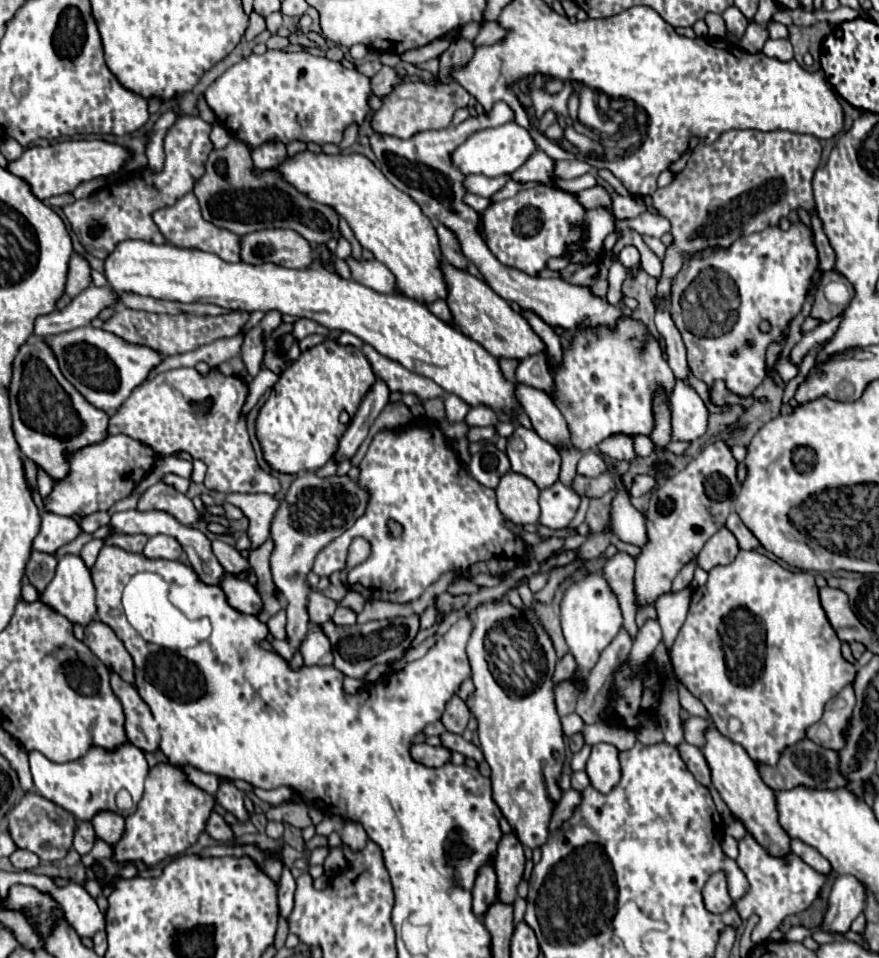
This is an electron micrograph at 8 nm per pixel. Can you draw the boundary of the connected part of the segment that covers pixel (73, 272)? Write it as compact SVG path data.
M73 253L71 261L69 261L69 275L67 275L67 287L63 297L57 301L57 309L63 309L67 303L71 303L71 299L75 299L75 295L79 295L81 291L85 291L91 285L91 267L89 261L79 255Z

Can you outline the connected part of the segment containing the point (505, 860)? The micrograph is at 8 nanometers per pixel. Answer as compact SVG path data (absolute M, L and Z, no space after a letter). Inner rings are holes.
M515 833L503 835L497 847L495 857L495 873L497 873L497 899L501 903L513 905L517 899L517 885L523 879L525 855L523 845L515 837Z

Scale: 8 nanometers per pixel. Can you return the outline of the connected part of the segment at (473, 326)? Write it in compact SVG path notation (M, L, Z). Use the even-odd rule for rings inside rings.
M443 263L441 269L443 269L445 281L449 285L447 305L453 313L453 319L455 319L455 325L459 327L459 331L463 331L467 337L471 337L481 347L485 347L493 357L525 359L527 355L539 355L539 351L547 351L545 343L529 327L529 323L523 319L523 315L513 311L505 299L499 299L499 295L495 295L495 291L491 291L491 287L487 287L485 281L479 281L471 273L451 267L449 263Z

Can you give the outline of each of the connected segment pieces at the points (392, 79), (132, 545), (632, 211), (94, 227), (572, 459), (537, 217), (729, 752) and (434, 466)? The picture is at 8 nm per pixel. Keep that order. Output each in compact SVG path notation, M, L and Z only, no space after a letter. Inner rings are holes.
M383 67L375 77L371 77L371 87L373 87L373 93L377 97L387 97L395 85L403 83L403 81L409 81L409 77L401 77L393 67Z
M115 533L109 539L105 539L105 543L121 547L121 549L131 551L131 553L141 553L145 543L147 543L147 539L149 539L147 535L121 535L121 533Z
M611 193L613 199L613 213L617 219L631 219L647 211L643 199L625 199L619 193Z
M181 115L165 135L165 165L161 173L143 171L137 175L137 179L131 179L129 175L115 185L97 189L87 199L79 199L73 205L65 205L63 211L87 253L99 259L107 259L107 255L115 251L117 243L125 239L143 239L155 245L167 245L167 239L163 239L151 215L153 211L169 207L185 193L189 193L193 189L195 179L203 175L207 155L213 149L209 133L211 125L205 123L201 117Z
M559 449L559 453L561 455L561 477L559 477L559 481L561 483L565 483L565 485L571 485L571 481L577 475L577 464L582 456L581 451L578 449Z
M537 185L523 189L511 199L493 201L483 211L485 233L491 253L507 267L515 267L527 275L539 275L551 257L561 257L569 245L581 237L585 209L575 195L557 187ZM545 215L545 223L543 223Z
M717 729L707 733L707 743L703 747L703 755L711 767L713 785L717 787L719 795L731 809L731 813L745 825L747 833L755 835L757 843L763 843L771 855L783 855L783 851L791 851L791 839L783 827L779 827L779 815L775 815L775 791L771 791L755 767L755 761L747 755L747 751L723 737Z
M415 419L413 423L399 429L385 427L381 429L363 461L359 463L359 487L367 487L371 499L367 501L367 511L349 527L339 539L333 539L319 555L315 557L313 573L331 575L347 567L349 545L355 537L363 537L371 545L371 555L347 571L347 585L351 591L363 595L363 599L377 599L387 603L411 603L423 595L423 591L439 581L449 571L459 571L465 579L477 577L479 573L511 573L519 561L525 563L527 543L515 531L505 525L505 515L497 507L495 491L477 483L469 469L461 465L457 453L451 447L449 437L443 427L429 419ZM387 521L397 521L401 525L401 535L393 537L389 533Z

